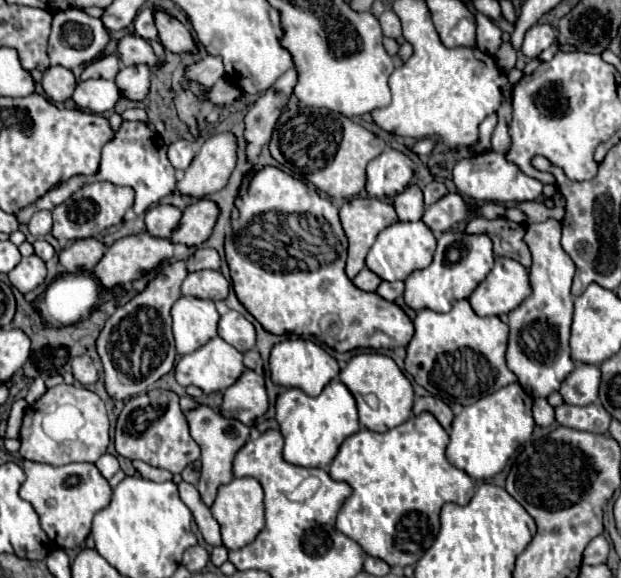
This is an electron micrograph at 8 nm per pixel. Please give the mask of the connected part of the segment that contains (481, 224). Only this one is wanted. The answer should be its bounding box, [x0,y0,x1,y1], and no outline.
[465,217,531,269]

